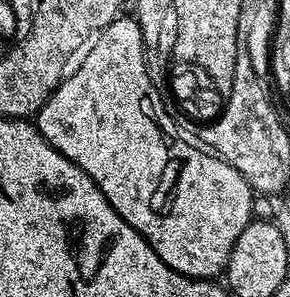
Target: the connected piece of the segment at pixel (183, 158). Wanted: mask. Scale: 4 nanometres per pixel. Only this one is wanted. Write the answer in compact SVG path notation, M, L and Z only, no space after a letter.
M117 16L100 33L98 40L94 44L94 48L90 48L86 60L82 60L78 72L74 72L74 76L70 76L49 96L40 113L35 115L34 125L40 131L40 135L55 150L62 152L62 156L66 156L66 160L78 164L78 168L82 168L82 172L86 172L86 176L90 176L90 180L94 180L94 184L98 184L98 188L106 196L106 200L110 200L110 204L118 212L118 216L122 216L122 220L126 220L126 224L130 224L130 228L134 228L145 238L150 244L150 248L154 248L156 255L166 265L174 268L179 274L184 274L187 278L206 278L212 280L225 273L228 261L230 260L230 252L234 248L238 236L242 236L242 232L248 226L248 223L253 221L252 198L254 199L254 191L252 185L242 176L242 172L238 172L229 162L224 161L222 158L217 158L215 154L201 148L199 145L196 145L197 147L191 146L180 135L180 130L176 127L175 120L164 111L164 106L166 107L165 99L162 97L161 91L154 88L154 84L150 80L148 69L146 68L142 28L136 23L135 17Z

